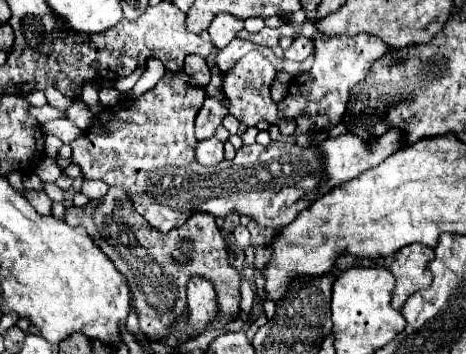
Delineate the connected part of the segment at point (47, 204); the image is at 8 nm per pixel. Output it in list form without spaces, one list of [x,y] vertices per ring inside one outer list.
[[[25,191],[25,199],[33,205],[33,209],[37,209],[37,213],[45,213],[49,215],[51,213],[51,207],[53,207],[53,201],[45,195],[45,193],[35,193],[35,191]]]

